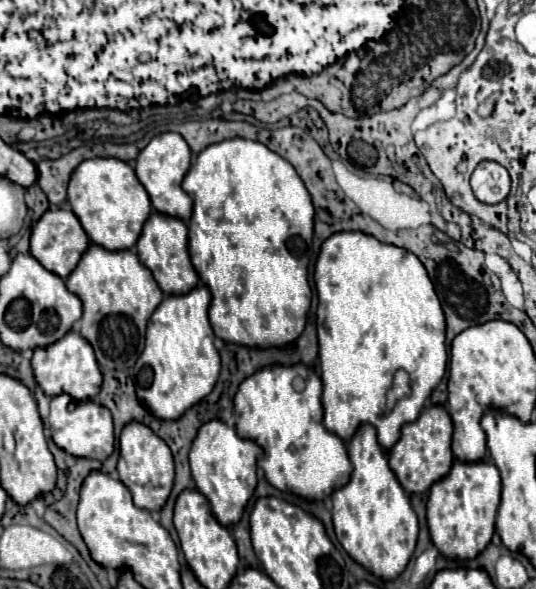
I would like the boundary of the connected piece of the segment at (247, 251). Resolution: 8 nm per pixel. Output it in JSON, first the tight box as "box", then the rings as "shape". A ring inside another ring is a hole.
{"box":[182,137,314,347],"shape":[[[234,137],[202,149],[186,173],[182,189],[194,199],[188,251],[200,281],[212,291],[210,323],[216,337],[250,347],[280,347],[294,341],[304,331],[312,291],[304,257],[298,257],[290,245],[310,245],[314,233],[310,193],[294,167],[266,145]]]}

